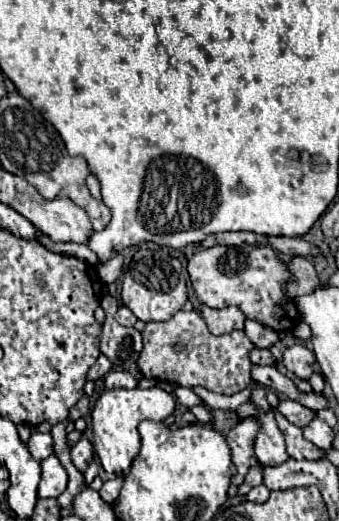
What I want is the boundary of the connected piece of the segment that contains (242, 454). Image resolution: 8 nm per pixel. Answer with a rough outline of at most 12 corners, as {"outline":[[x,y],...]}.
{"outline":[[243,419],[227,433],[241,485],[257,465],[255,439],[261,431],[257,419]]}

